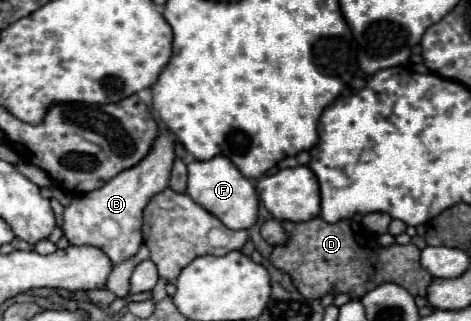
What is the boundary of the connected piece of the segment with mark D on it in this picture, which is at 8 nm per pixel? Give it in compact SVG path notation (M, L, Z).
M315 217L305 223L285 221L283 227L289 233L289 243L273 247L271 263L287 271L301 295L307 299L321 299L327 293L349 293L353 297L363 297L369 289L379 287L381 283L397 283L405 287L413 297L423 297L433 279L419 265L419 247L413 243L405 245L403 261L401 257L393 257L397 247L385 249L377 245L377 253L373 253L371 243L363 241L363 233L353 221L343 219L339 223L325 223L321 217Z

